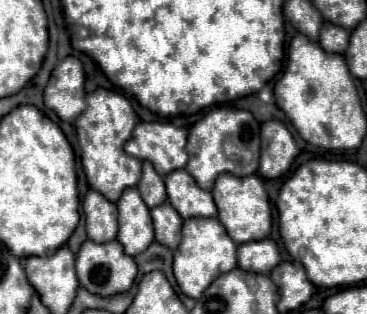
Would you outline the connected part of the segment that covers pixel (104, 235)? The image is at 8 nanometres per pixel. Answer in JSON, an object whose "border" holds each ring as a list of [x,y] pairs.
{"border":[[[90,190],[84,198],[84,214],[86,214],[86,232],[94,242],[110,242],[116,238],[118,222],[116,222],[116,204],[106,200],[96,190]]]}

